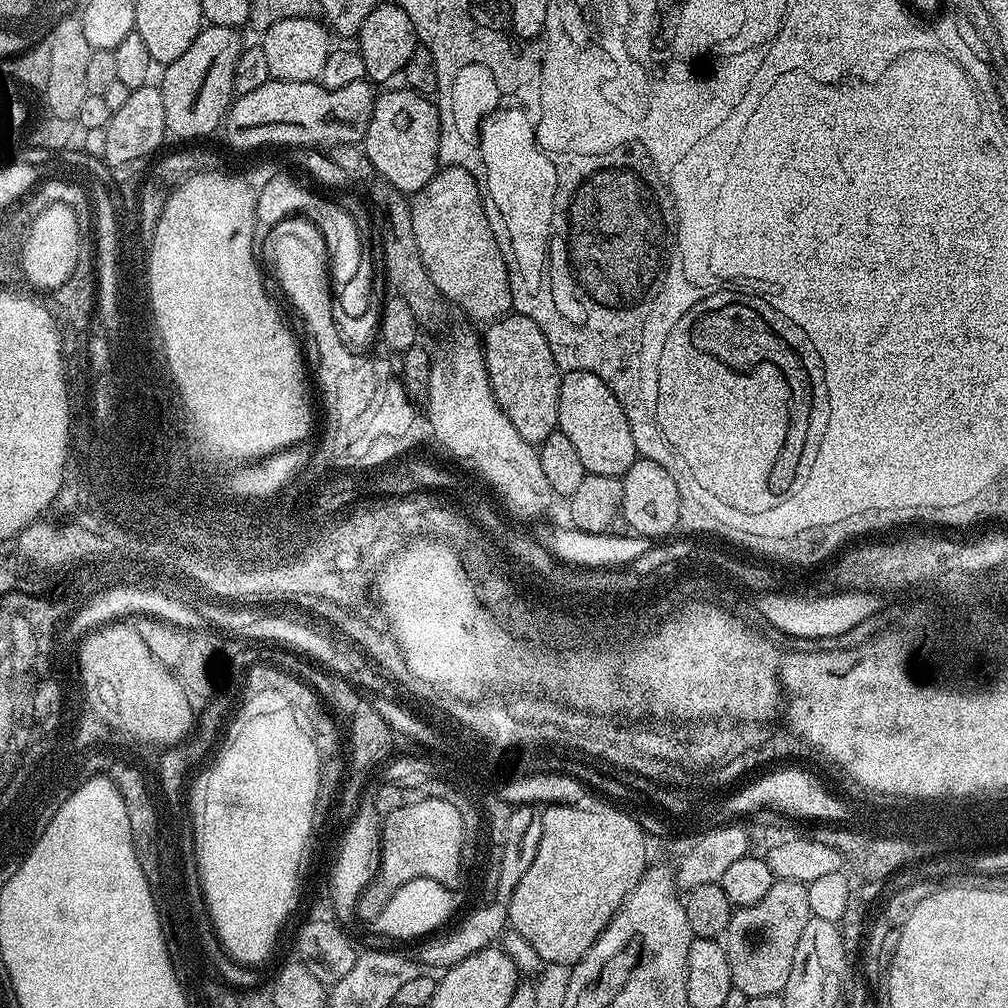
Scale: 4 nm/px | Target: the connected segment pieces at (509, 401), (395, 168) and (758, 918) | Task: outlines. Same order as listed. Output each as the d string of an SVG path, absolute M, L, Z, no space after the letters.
M509 313L503 319L493 321L487 328L485 336L482 336L482 347L496 401L502 406L518 434L528 444L539 446L558 426L558 394L562 375L560 367L554 360L542 330L525 315Z
M411 90L404 92L381 91L376 97L374 114L370 118L370 126L366 130L362 141L362 149L365 156L368 156L373 164L375 175L385 184L390 184L398 191L405 194L415 194L434 178L438 171L436 156L441 155L440 151L440 114L436 111L435 103L427 95Z
M773 879L768 893L760 901L754 902L754 906L736 908L728 923L728 931L722 940L728 953L733 988L742 990L742 994L746 998L749 996L781 995L787 984L787 979L790 977L790 970L794 964L794 952L797 949L798 940L808 920L812 917L808 885L802 882L790 882L789 880Z

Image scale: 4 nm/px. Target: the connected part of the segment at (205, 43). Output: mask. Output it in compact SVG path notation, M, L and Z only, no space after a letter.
M226 26L201 27L194 42L190 42L190 50L186 50L182 58L178 58L163 69L164 81L159 81L158 87L166 106L166 126L171 135L176 135L180 140L196 140L199 136L208 136L215 128L217 131L221 127L224 117L232 107L236 92L236 67L239 64L240 54L246 47L246 41L240 35L237 29Z

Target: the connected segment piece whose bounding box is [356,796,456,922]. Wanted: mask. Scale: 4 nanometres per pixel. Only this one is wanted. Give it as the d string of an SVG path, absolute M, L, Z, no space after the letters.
M431 796L418 802L401 803L383 817L380 869L358 898L356 915L361 921L376 920L399 888L414 879L433 879L452 887L456 874L456 822L452 822L452 812L456 812L456 807L450 802Z

